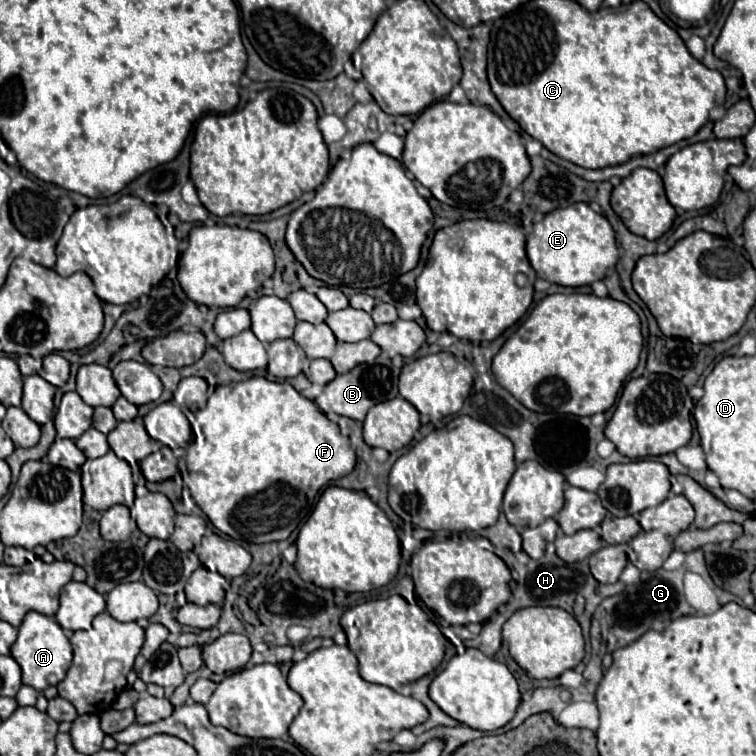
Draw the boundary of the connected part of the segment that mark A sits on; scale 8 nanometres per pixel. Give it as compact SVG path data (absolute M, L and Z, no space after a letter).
M29 612L19 626L19 640L11 646L11 656L23 670L23 684L43 692L49 686L57 686L65 678L73 660L73 648L67 634L53 618L39 612Z

